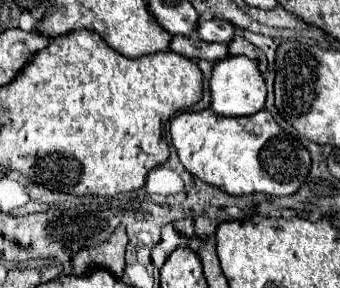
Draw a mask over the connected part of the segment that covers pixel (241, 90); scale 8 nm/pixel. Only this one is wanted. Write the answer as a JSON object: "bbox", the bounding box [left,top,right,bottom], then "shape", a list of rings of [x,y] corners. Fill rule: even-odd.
{"bbox":[211,56,267,116],"shape":[[[229,56],[215,64],[211,74],[211,110],[219,116],[251,116],[265,106],[267,86],[255,62],[247,56]]]}

